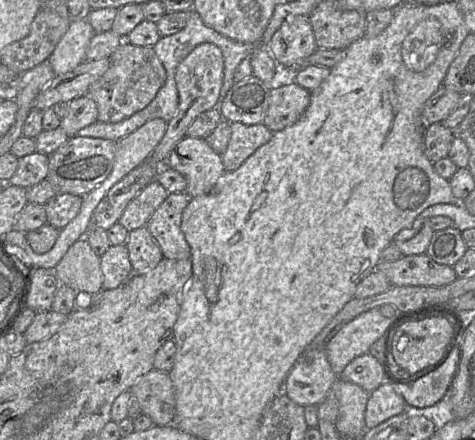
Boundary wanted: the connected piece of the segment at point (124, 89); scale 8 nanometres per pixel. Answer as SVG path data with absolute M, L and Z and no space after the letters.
M125 40L109 58L110 67L85 95L95 102L98 121L118 123L150 104L165 83L166 71L152 47L132 45Z

